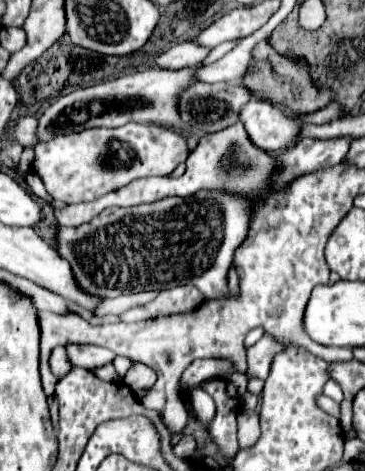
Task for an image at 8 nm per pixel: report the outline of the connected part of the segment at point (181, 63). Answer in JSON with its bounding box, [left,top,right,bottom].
[153,43,209,69]

